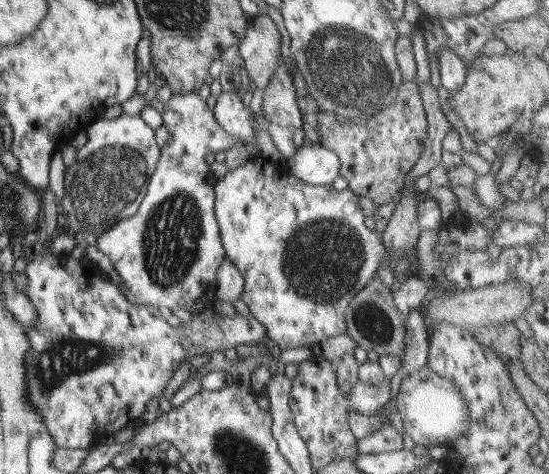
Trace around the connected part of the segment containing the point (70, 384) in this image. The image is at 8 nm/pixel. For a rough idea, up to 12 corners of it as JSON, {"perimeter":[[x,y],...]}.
{"perimeter":[[102,271],[35,276],[26,400],[85,450],[161,397],[179,327]]}

